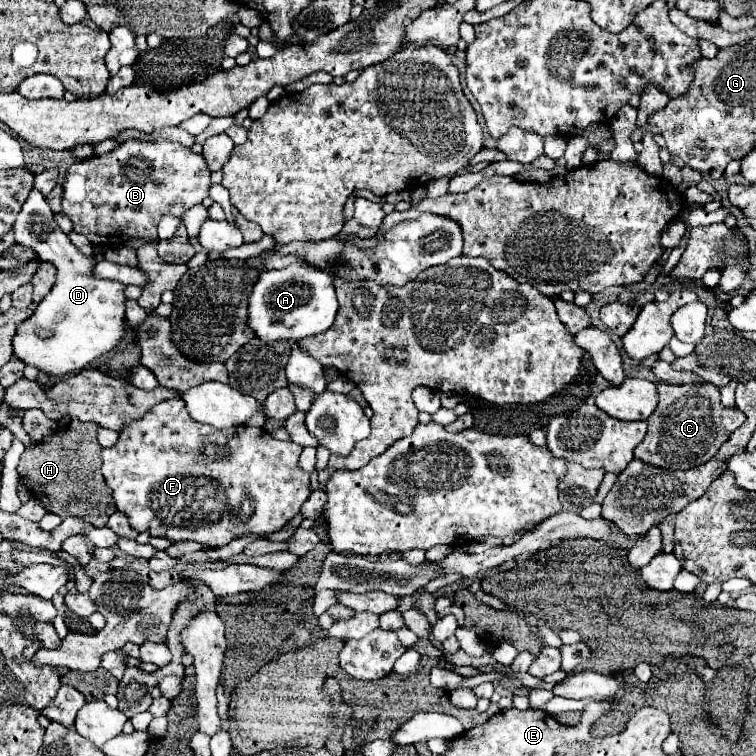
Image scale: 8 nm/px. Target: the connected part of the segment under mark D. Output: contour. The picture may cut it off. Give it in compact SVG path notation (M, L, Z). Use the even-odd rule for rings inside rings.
M31 192L19 210L11 232L15 244L37 252L39 260L49 260L57 268L57 282L51 292L37 304L35 312L23 320L13 336L13 356L27 366L33 366L49 376L63 376L83 370L91 360L115 348L123 336L125 294L123 284L113 280L93 278L93 258L85 258L55 222L55 214L41 192ZM37 330L47 330L51 336L41 338Z

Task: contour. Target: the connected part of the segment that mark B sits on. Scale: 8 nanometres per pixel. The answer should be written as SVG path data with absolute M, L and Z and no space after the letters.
M127 140L121 142L115 150L75 162L63 182L63 214L73 222L75 232L79 234L99 234L107 238L157 238L157 224L165 214L181 216L187 208L201 204L209 194L211 172L203 156L193 154L189 148L179 142L159 140L159 142L141 142Z

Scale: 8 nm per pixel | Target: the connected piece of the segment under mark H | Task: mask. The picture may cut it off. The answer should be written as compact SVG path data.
M71 420L69 428L57 430L51 440L27 448L19 460L19 476L29 480L31 494L45 506L47 512L59 516L81 516L93 526L105 526L115 512L115 502L101 474L101 444L97 442L97 424Z

